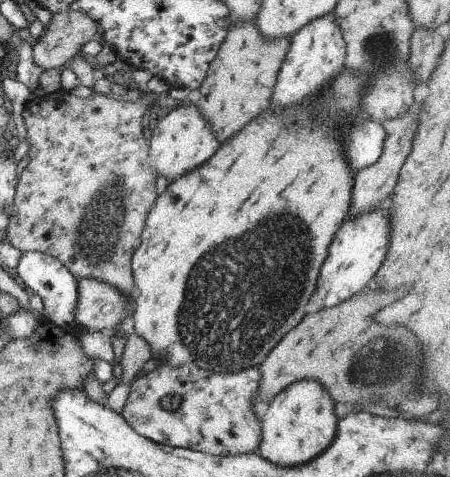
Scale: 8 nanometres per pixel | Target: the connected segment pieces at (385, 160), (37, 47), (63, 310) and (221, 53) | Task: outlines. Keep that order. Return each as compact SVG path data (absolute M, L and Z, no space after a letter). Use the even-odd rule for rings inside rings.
M413 101L409 108L405 110L405 114L397 116L393 120L381 122L385 131L381 156L371 166L361 168L355 174L348 216L359 216L359 214L365 214L365 212L373 212L377 206L381 205L381 200L390 197L393 187L397 184L399 169L411 152L411 140L413 140L415 118L419 114L419 106L421 106L421 102Z
M66 10L52 14L43 34L36 41L32 41L31 58L33 62L44 69L59 69L62 65L65 66L77 52L80 52L81 46L91 40L96 32L95 23L81 11Z
M37 251L21 252L19 262L12 274L21 278L27 291L37 294L41 299L43 305L42 319L62 330L73 322L75 306L77 306L77 280L59 260Z
M255 18L247 22L235 22L227 29L215 58L209 62L205 78L198 88L200 98L194 104L209 124L218 144L223 144L269 108L271 88L289 45L289 36L279 40L263 40Z

